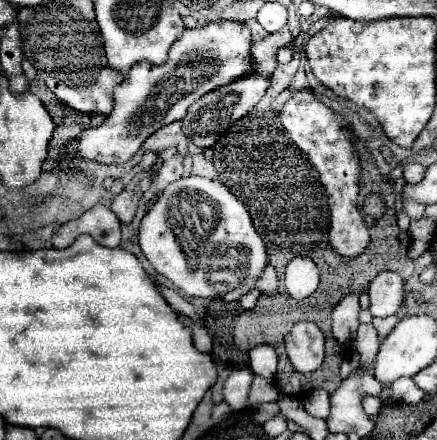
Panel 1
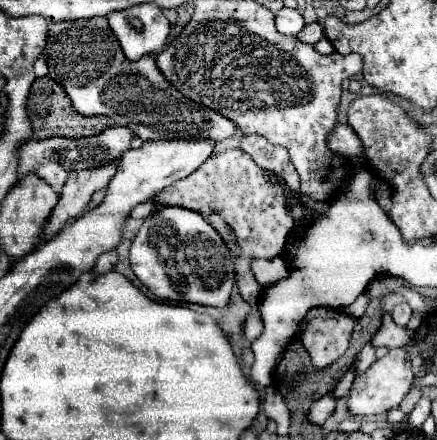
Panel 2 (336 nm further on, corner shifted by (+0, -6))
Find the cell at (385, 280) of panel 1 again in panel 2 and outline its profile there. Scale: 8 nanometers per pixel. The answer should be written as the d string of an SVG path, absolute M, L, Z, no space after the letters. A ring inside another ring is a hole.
M406 302L398 304L398 306L392 310L392 318L394 318L394 322L396 322L398 326L406 326L408 320L410 320L410 316L412 316L412 310L410 310L410 306L408 306Z

